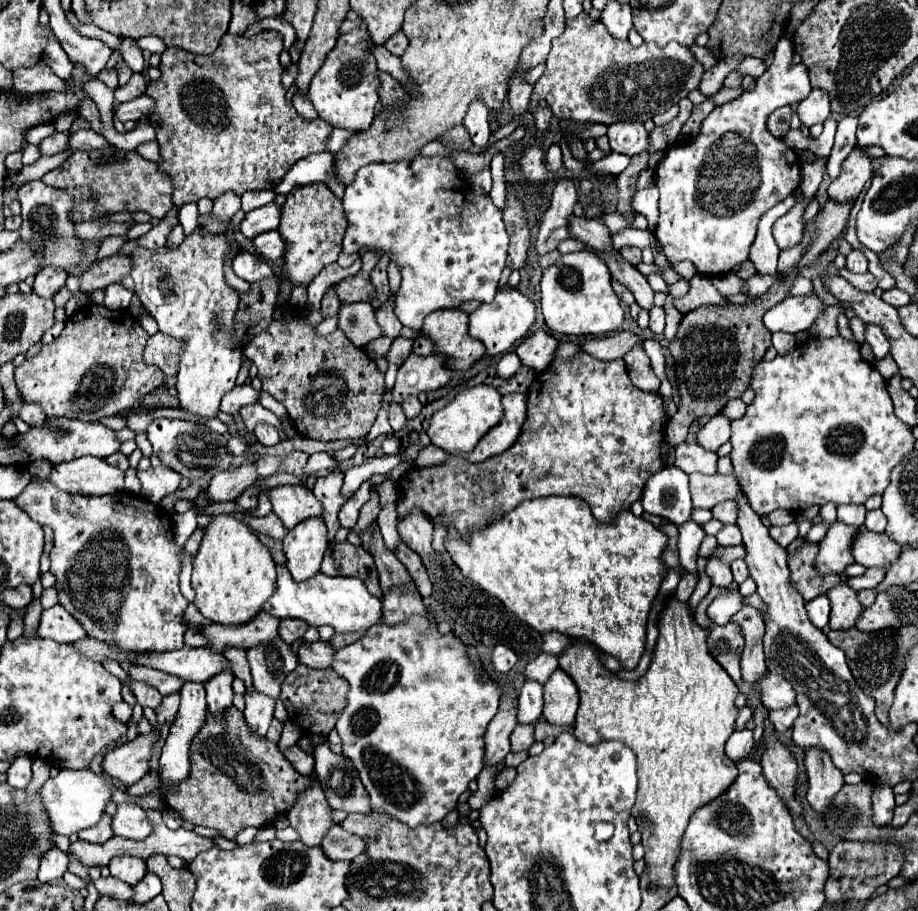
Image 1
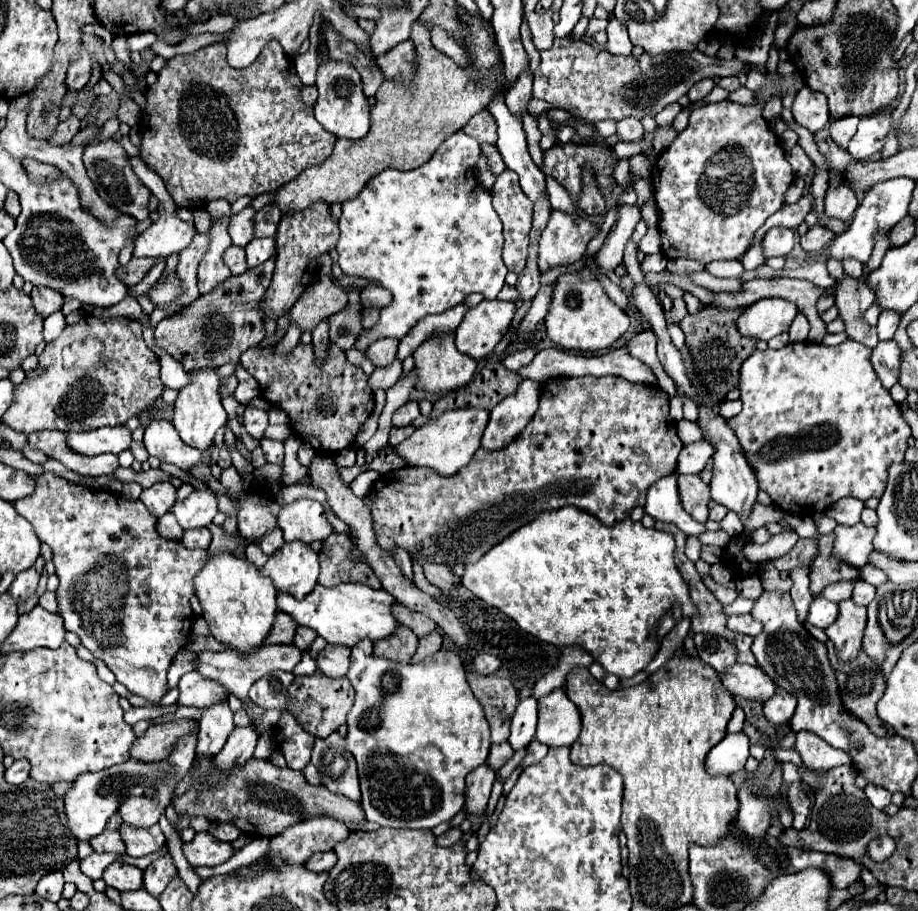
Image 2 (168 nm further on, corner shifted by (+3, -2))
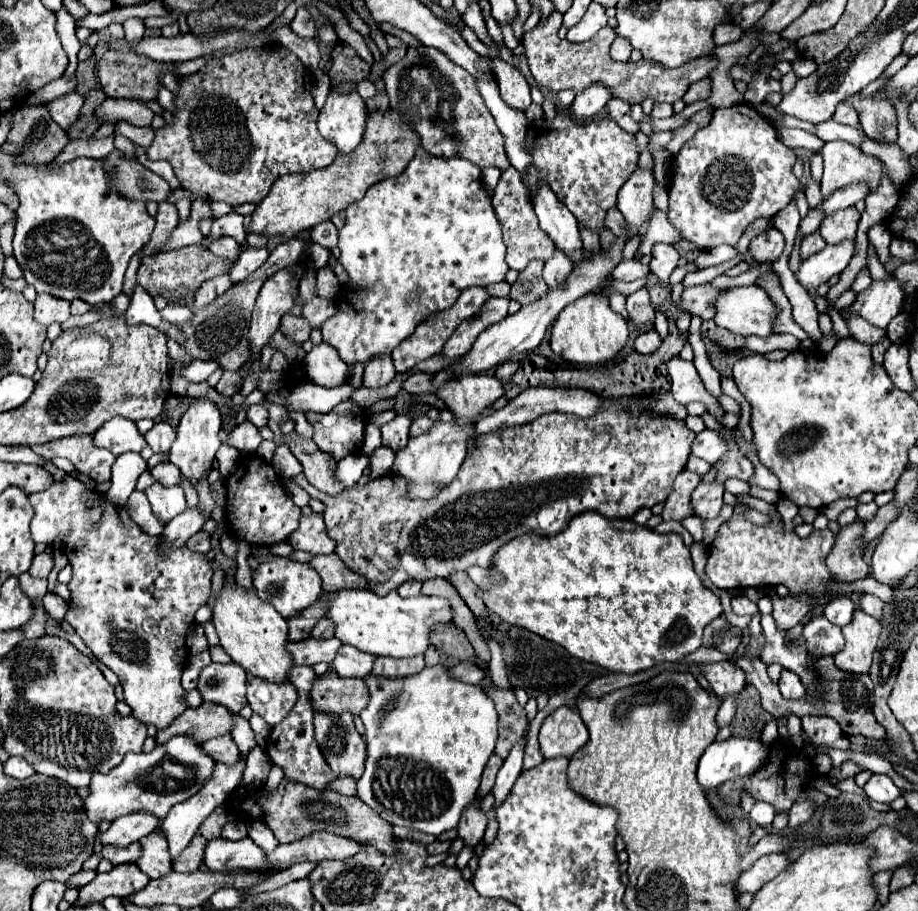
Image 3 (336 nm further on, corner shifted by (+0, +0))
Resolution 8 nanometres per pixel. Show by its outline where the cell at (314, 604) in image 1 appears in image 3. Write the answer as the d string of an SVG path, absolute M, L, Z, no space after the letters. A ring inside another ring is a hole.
M346 589L346 591L336 591L334 601L328 601L328 603L330 603L330 607L328 607L324 617L334 621L334 625L336 625L334 637L340 639L342 643L354 645L360 651L372 653L372 655L388 655L388 657L414 657L414 655L420 655L430 645L428 635L430 635L432 627L438 625L438 623L450 623L452 621L452 611L450 611L446 599L424 597L424 595L404 599L396 591L380 597L380 595L376 595L374 591L368 591L368 589L364 589L364 591L348 591Z

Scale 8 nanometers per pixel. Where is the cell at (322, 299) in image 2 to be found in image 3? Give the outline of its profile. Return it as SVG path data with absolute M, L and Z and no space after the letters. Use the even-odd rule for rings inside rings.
M284 315L282 323L280 323L280 331L286 333L292 341L302 343L310 337L312 327L310 327L308 319L304 319L302 315Z

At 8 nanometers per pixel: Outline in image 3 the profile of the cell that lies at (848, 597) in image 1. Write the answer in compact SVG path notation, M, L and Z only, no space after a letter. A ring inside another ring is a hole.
M856 609L852 621L842 627L846 645L834 655L836 667L848 673L868 673L880 629L882 627L878 619L864 613L862 609Z

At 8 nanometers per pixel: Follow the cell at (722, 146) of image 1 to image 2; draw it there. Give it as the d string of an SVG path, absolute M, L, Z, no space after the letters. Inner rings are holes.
M767 75L767 85L755 95L755 105L719 101L691 113L687 129L675 137L653 167L665 257L689 257L703 265L717 259L739 259L765 219L783 207L785 191L795 177L761 111L777 91L783 95L801 87L801 79L779 77L779 85L775 85Z

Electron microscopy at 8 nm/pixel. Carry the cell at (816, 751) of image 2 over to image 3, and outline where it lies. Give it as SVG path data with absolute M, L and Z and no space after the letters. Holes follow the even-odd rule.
M806 715L802 719L802 729L808 737L808 743L812 747L826 747L826 749L850 749L850 739L848 735L842 733L840 725L830 719L830 717L816 717L816 715Z

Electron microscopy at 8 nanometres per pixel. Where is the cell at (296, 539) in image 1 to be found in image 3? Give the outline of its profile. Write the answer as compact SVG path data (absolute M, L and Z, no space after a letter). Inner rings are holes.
M272 557L270 561L262 563L258 569L254 569L252 581L258 589L260 599L272 603L282 617L298 615L302 609L314 605L318 595L322 593L322 581L316 569L312 569L308 563L300 563L290 557Z

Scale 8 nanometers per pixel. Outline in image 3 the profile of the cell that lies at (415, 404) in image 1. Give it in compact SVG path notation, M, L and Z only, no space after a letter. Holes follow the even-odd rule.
M398 415L390 423L382 425L382 443L390 445L394 451L404 447L404 443L408 443L408 429L412 419L412 415Z

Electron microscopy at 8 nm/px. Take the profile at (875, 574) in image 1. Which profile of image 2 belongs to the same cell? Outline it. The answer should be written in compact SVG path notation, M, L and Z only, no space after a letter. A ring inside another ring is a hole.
M841 581L841 583L833 583L829 587L825 587L819 597L825 597L829 601L843 601L843 599L849 599L851 597L851 591L853 591L853 581Z

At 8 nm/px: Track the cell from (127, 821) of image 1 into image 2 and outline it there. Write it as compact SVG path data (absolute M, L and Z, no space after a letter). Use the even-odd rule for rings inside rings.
M121 825L119 833L127 845L127 855L131 857L151 855L165 845L165 835L159 825L153 825L149 829L133 829L129 825Z

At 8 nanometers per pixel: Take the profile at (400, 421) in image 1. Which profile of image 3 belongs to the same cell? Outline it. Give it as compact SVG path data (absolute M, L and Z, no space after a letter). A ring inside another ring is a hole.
M416 417L414 419L414 423L412 423L412 427L410 427L410 437L416 437L416 435L422 435L422 433L426 433L430 427L434 425L434 421L430 421L428 417Z

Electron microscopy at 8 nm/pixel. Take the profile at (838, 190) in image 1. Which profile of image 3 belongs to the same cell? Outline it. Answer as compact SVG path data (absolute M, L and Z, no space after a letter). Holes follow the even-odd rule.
M856 207L840 209L836 213L830 213L822 225L820 225L820 235L828 243L840 243L844 239L854 239L856 237L856 227L860 221L860 211Z

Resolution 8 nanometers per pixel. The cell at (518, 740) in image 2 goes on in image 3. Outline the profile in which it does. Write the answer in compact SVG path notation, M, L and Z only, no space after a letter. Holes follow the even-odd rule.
M520 737L518 743L512 747L510 755L506 757L502 769L498 771L498 777L496 777L496 785L492 789L496 801L494 801L494 807L498 807L500 803L504 803L506 795L510 793L514 781L518 779L520 771L522 771L522 757L524 757L524 747L526 747L526 737Z

